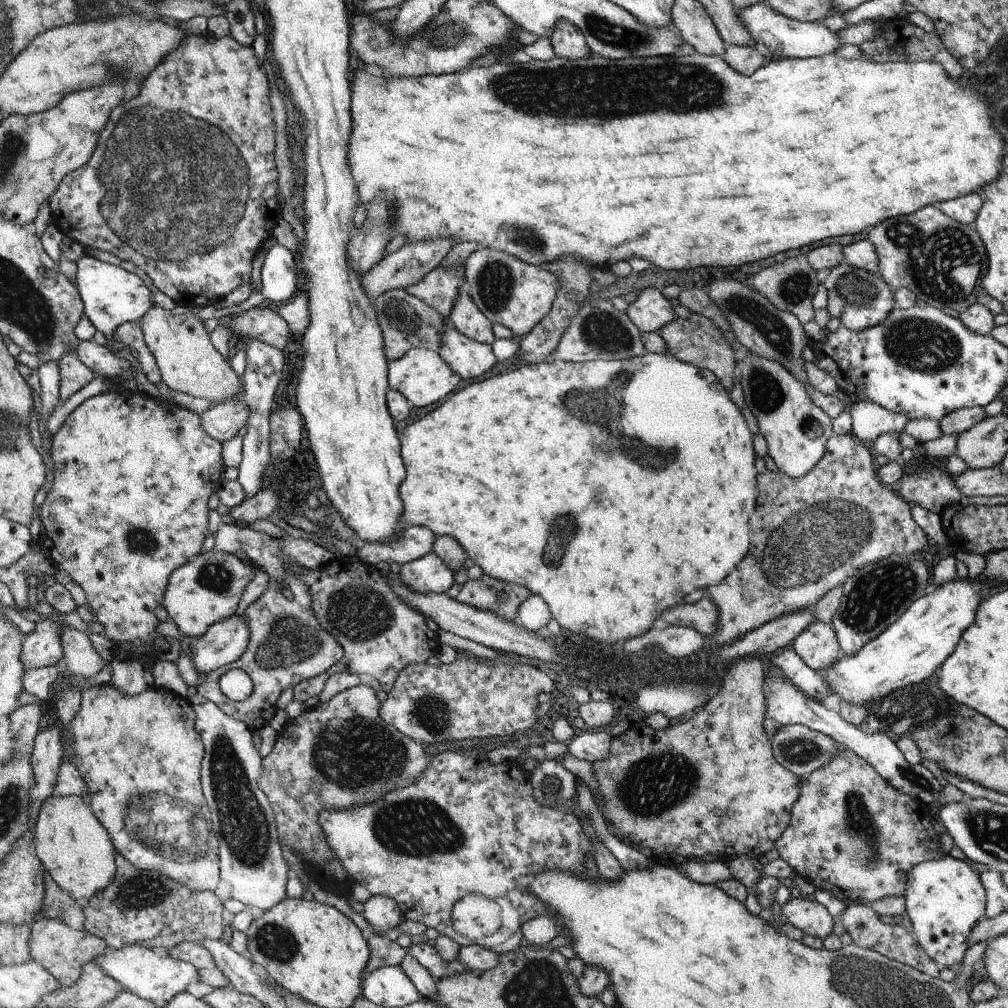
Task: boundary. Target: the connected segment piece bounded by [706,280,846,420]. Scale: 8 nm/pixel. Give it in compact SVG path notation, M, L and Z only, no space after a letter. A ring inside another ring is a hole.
M716 280L706 289L709 299L730 323L730 328L737 338L737 345L745 346L749 351L767 359L776 359L792 374L795 374L807 386L812 400L832 420L838 418L846 406L835 395L825 396L810 386L802 367L804 359L802 350L808 345L808 339L802 328L803 324L791 312L776 308L763 294L754 287L748 288L736 280Z

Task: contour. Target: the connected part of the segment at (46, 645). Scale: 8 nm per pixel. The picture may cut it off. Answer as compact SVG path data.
M46 619L36 623L32 632L26 635L22 646L22 663L25 670L42 669L60 665L63 658L61 630L66 626Z

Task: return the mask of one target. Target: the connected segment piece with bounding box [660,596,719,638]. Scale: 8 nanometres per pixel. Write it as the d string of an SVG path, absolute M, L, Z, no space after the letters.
M704 596L695 603L672 606L670 610L662 612L660 619L666 624L692 627L706 638L715 633L719 622L719 611L715 603L708 596Z

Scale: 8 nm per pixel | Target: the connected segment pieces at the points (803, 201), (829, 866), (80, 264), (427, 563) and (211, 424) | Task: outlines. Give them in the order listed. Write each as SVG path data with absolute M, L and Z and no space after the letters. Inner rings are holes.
M700 53L625 59L607 59L592 54L580 60L555 56L551 61L531 59L526 63L500 57L490 66L467 67L453 73L425 74L419 77L392 78L372 68L356 69L352 75L351 88L352 142L347 148L347 159L360 193L360 202L364 205L362 218L365 218L366 210L371 206L370 201L379 194L388 194L395 201L392 238L400 234L406 238L405 244L428 242L428 238L442 236L444 239L453 239L454 245L476 242L478 248L502 251L542 268L567 257L595 267L608 268L620 260L644 258L664 270L687 271L688 268L700 266L720 268L752 264L792 248L806 244L810 246L830 236L860 234L864 228L876 226L886 218L912 214L926 204L974 193L978 186L996 180L996 170L1000 170L1000 158L1004 156L1004 140L992 128L984 95L976 94L970 88L960 88L956 80L945 73L940 63L930 61L894 60L877 63L862 58L845 59L830 53L807 59L767 61L748 76L740 74L720 55Z
M838 744L838 746L840 752L835 757L832 757L832 760L829 760L809 775L804 776L804 780L801 781L801 794L799 800L793 806L792 822L787 826L787 830L779 840L776 841L776 850L778 850L779 858L786 860L796 874L800 874L800 876L807 879L816 889L828 891L847 904L866 904L891 896L904 897L905 884L908 880L910 870L921 862L941 857L940 846L938 846L938 834L936 834L936 830L932 826L933 809L921 800L912 798L896 790L896 788L892 787L889 782L886 782L880 776L879 771L871 763L866 759L860 758L860 755L851 751L846 745Z
M85 254L77 260L76 266L75 285L83 299L86 312L84 315L109 341L113 342L113 334L120 325L142 319L144 313L154 306L151 300L153 287L143 275L134 274L122 266L102 262Z
M434 552L398 566L401 581L419 593L446 593L455 583L453 570Z
M244 400L224 401L200 414L201 425L212 438L229 441L247 426L250 411Z

